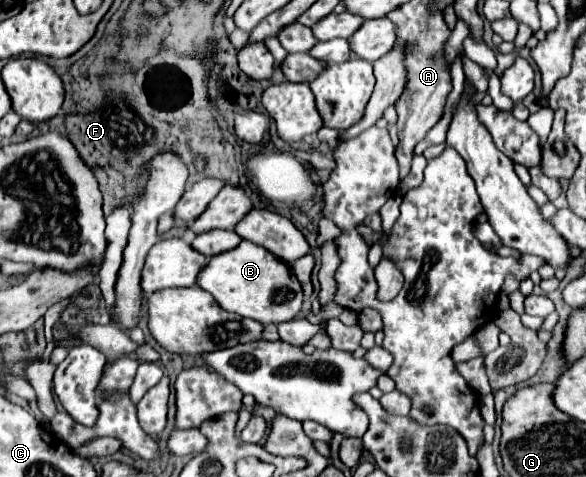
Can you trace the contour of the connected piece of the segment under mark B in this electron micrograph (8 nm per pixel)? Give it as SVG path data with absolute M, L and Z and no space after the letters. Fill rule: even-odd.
M241 240L235 250L211 258L197 282L203 290L213 294L221 308L253 318L261 324L289 322L299 316L303 304L303 288L299 286L295 274L291 274L289 264L249 240Z

